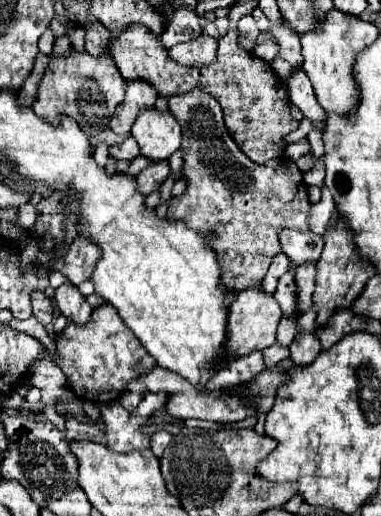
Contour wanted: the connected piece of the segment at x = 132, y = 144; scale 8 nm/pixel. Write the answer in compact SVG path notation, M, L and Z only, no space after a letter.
M128 136L122 144L118 146L110 146L110 156L118 158L118 160L134 160L136 156L140 154L140 148L138 148L138 142L134 140L134 136Z

